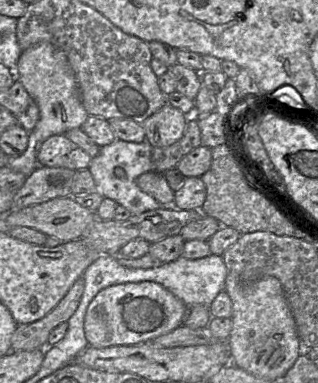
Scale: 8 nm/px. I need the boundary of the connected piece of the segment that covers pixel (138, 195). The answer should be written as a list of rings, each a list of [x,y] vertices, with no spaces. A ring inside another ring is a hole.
[[[116,139],[109,145],[101,146],[98,155],[92,158],[88,167],[91,172],[97,192],[103,198],[114,200],[118,205],[125,207],[131,215],[140,215],[146,211],[170,207],[172,205],[162,205],[152,196],[143,192],[136,184],[136,179],[147,172],[153,171],[151,160],[152,145],[148,141],[141,143],[129,142]],[[122,168],[125,171],[123,178],[115,176],[115,169]]]

